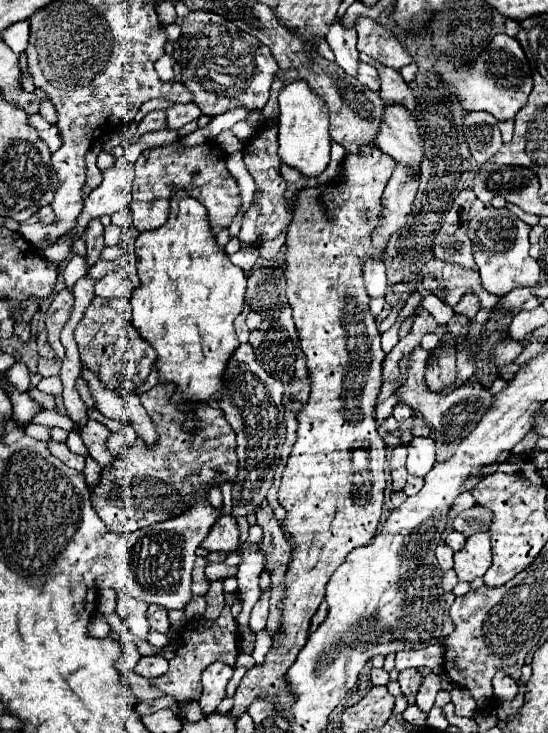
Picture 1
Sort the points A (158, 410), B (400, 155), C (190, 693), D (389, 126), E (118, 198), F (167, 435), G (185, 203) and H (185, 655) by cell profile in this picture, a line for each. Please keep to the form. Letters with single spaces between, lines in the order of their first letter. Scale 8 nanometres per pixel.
A F
B D
C H
E
G

